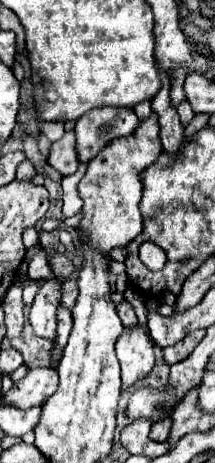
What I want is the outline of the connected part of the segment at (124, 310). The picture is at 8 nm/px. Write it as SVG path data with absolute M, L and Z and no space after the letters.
M121 302L121 304L117 304L117 314L119 314L119 318L121 318L121 322L123 322L123 326L135 326L137 324L137 316L135 316L135 312L133 312L133 308L131 308L131 304L129 302Z

